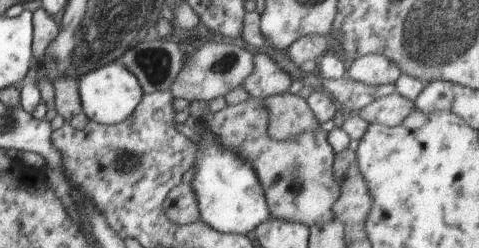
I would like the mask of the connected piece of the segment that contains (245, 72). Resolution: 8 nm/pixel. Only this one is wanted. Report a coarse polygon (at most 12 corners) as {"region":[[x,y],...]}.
{"region":[[235,40],[186,48],[171,83],[190,103],[225,97],[255,69]]}

